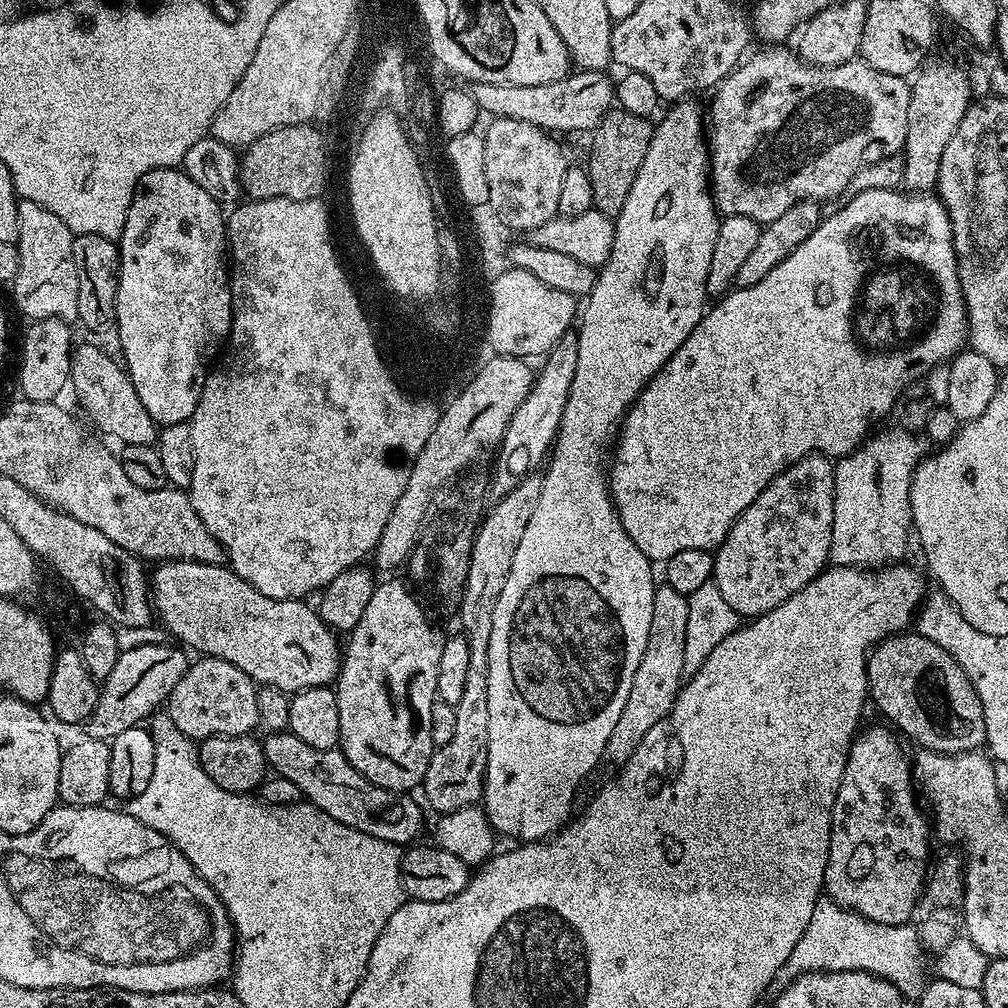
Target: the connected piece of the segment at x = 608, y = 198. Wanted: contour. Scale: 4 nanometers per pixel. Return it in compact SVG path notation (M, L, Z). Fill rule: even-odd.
M612 106L591 133L592 149L588 152L586 167L592 190L592 203L595 209L609 216L620 211L626 194L638 172L641 158L644 157L648 139L652 136L653 125L645 117L630 114L619 106Z

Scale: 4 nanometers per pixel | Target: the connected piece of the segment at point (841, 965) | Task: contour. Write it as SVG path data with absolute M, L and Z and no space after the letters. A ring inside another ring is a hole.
M822 898L814 906L814 914L810 914L810 923L806 925L806 930L802 930L802 938L798 938L794 950L790 950L790 958L786 958L786 962L778 970L775 983L780 986L789 984L794 977L807 972L869 972L884 980L891 980L900 989L901 996L918 998L926 987L924 960L920 957L920 952L922 953L922 945L915 927L874 922L830 899Z

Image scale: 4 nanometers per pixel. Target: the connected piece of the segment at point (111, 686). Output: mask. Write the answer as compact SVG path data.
M151 644L121 652L114 669L101 683L98 706L85 721L85 735L89 739L110 742L123 731L149 719L167 701L190 663L181 647L172 647L170 644Z

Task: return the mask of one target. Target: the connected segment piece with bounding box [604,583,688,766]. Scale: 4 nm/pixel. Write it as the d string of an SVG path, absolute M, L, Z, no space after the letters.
M661 583L654 594L654 614L650 622L650 634L646 638L646 650L638 670L634 670L634 682L630 682L630 694L622 715L614 725L604 751L607 763L619 766L627 762L630 754L638 750L638 742L656 726L674 706L685 679L682 657L686 655L686 614L688 597L678 594L669 584Z

